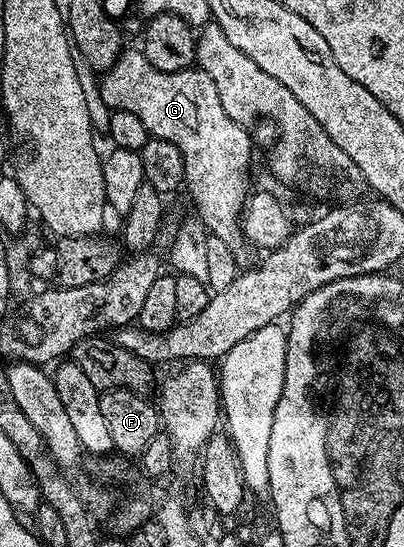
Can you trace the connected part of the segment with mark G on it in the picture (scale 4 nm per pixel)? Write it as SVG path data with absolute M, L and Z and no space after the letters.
M126 49L101 76L100 88L107 106L136 113L151 137L172 141L176 149L180 149L186 166L184 187L190 190L190 199L198 210L195 211L197 218L202 220L209 234L228 244L239 261L246 261L251 248L243 236L240 216L252 191L250 135L243 124L232 121L232 117L224 113L212 77L200 69L164 73L150 65L141 50Z

